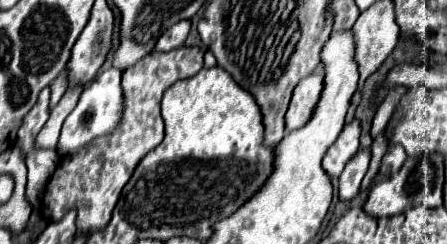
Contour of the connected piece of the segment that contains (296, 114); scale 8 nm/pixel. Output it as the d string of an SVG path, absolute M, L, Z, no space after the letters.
M317 74L303 78L295 86L289 110L285 114L285 130L287 132L297 130L311 118L311 112L319 100L321 90L323 90L323 76L317 76Z

